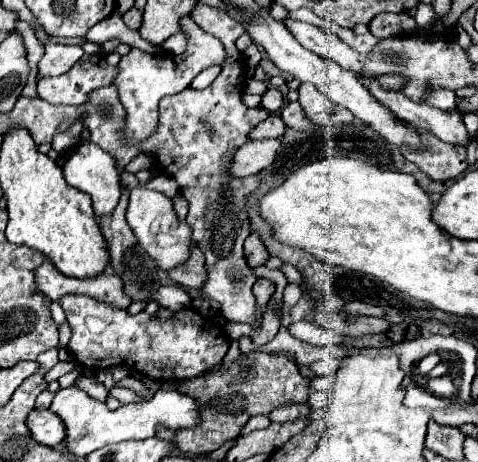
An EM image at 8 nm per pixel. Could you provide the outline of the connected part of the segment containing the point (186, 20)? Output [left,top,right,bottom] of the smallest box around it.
[114,16,224,142]

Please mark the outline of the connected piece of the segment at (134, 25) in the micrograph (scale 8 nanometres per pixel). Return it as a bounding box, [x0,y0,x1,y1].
[122,8,142,30]

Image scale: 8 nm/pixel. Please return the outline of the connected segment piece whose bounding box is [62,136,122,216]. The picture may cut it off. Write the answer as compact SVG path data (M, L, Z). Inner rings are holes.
M80 136L74 138L72 154L64 162L62 172L64 172L64 178L70 186L90 194L96 216L104 216L108 212L114 212L114 208L118 204L118 198L120 198L120 192L122 192L120 180L118 180L118 170L116 170L116 160L108 152L100 150L98 144L94 144L90 140L82 140Z

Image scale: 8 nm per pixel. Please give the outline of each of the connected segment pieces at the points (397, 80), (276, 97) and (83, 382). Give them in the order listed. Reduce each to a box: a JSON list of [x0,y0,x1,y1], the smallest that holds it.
[[380,74,406,90],[262,88,282,112],[78,376,108,402]]

